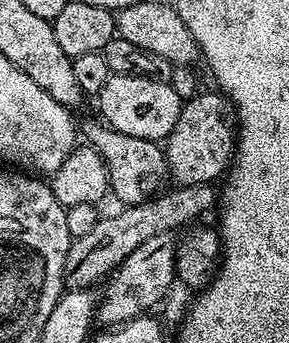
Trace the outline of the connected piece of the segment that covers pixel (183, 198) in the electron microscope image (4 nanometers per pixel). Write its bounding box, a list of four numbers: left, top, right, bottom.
[64,182,220,289]

